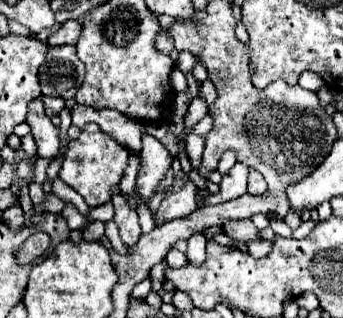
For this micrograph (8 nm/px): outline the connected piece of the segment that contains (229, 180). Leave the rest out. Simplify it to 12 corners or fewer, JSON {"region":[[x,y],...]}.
{"region":[[237,162],[221,180],[211,204],[239,198],[247,192],[249,168]]}

